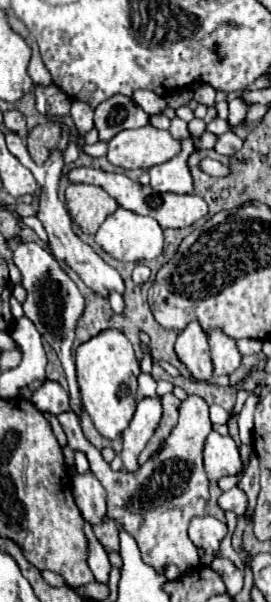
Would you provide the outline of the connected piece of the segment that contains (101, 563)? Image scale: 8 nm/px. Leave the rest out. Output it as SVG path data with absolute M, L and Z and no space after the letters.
M86 524L86 534L88 534L88 546L90 546L90 554L88 554L90 570L92 570L94 578L96 578L96 582L106 584L112 564L108 562L108 554L106 554L104 548L100 546L100 542L96 542L96 538L94 538L94 534L92 534L92 526L88 526L88 524Z

